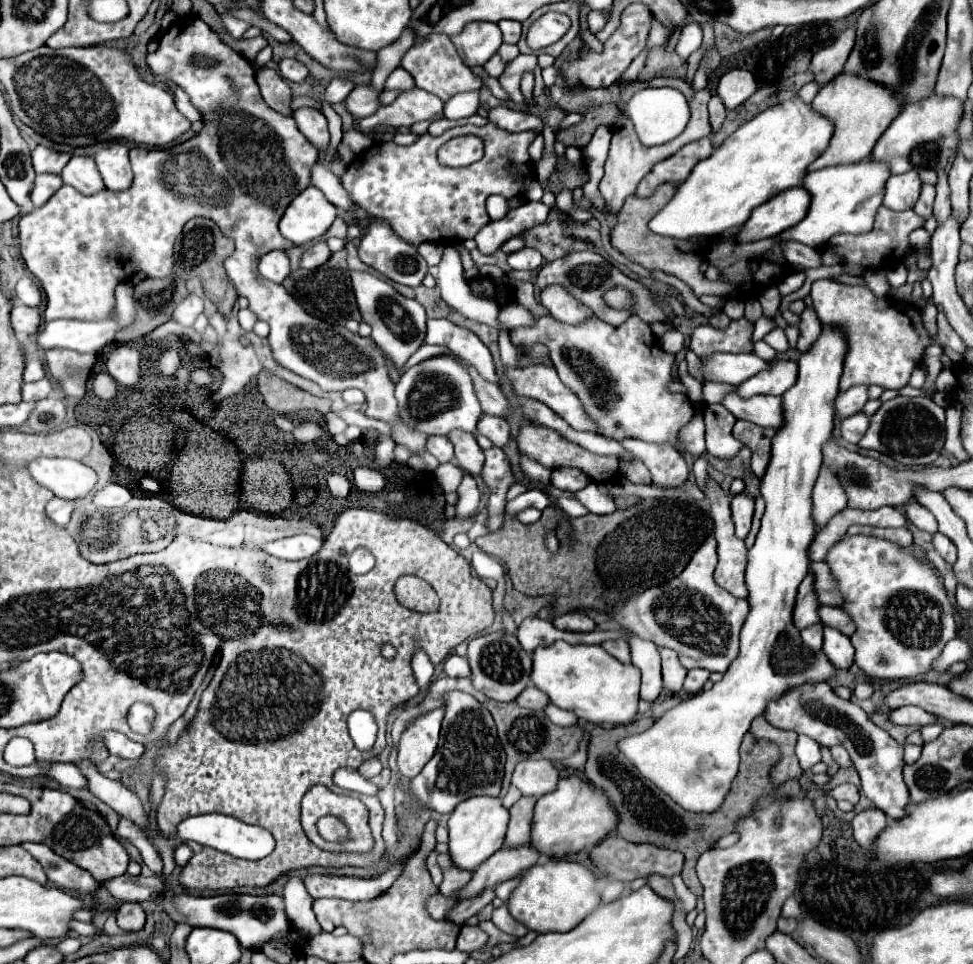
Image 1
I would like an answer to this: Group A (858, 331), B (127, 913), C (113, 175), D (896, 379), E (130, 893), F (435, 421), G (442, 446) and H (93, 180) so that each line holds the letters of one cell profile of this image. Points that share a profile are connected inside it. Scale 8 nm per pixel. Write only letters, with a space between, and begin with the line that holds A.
A D
B
C
E
F
G
H

